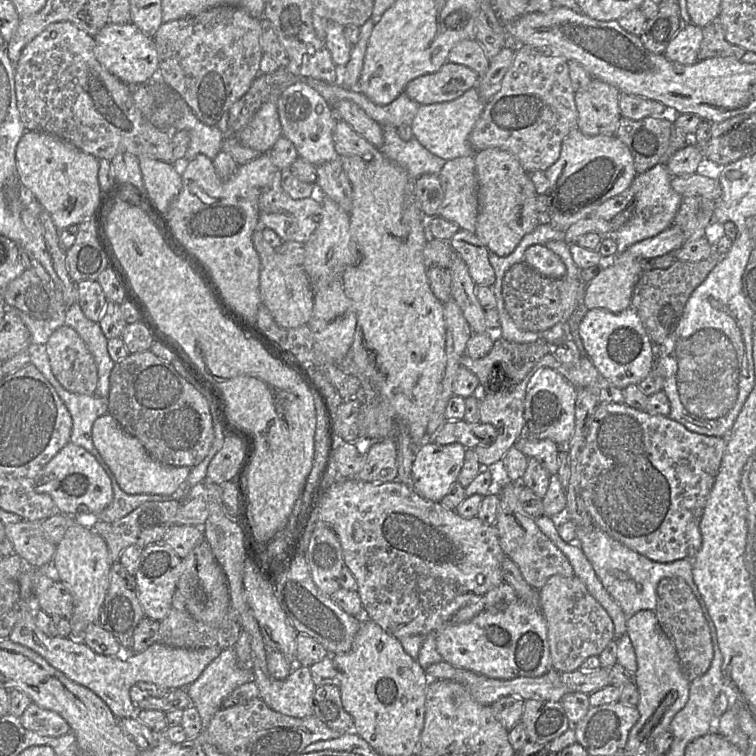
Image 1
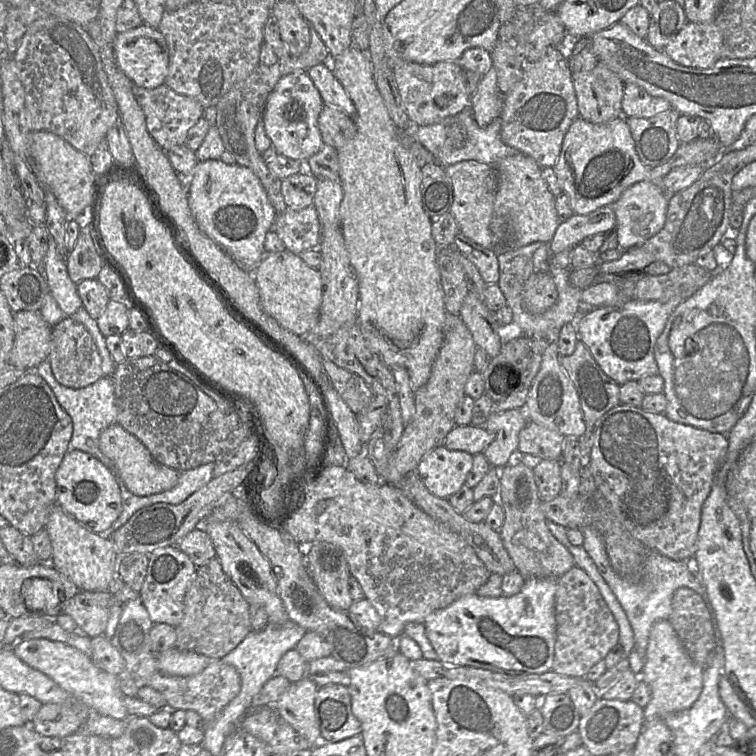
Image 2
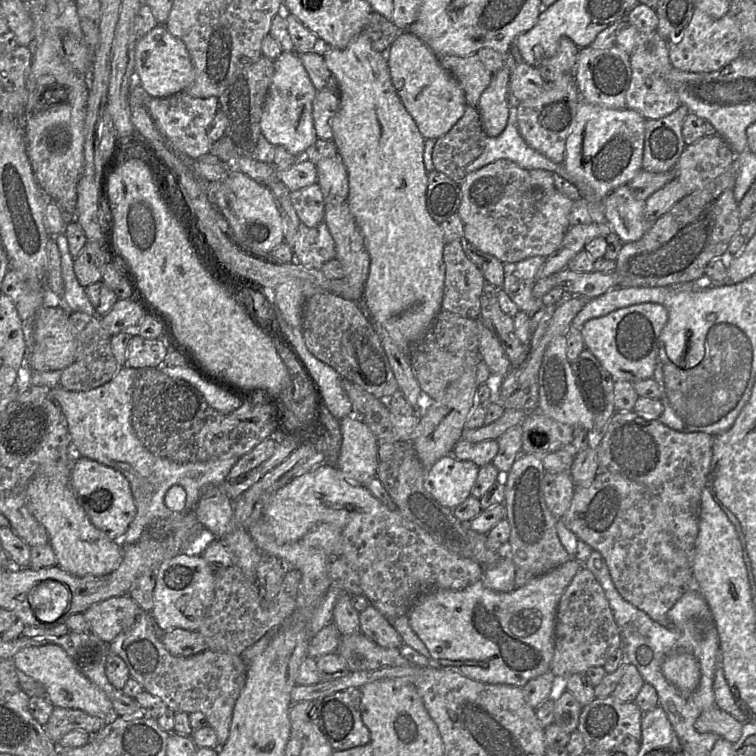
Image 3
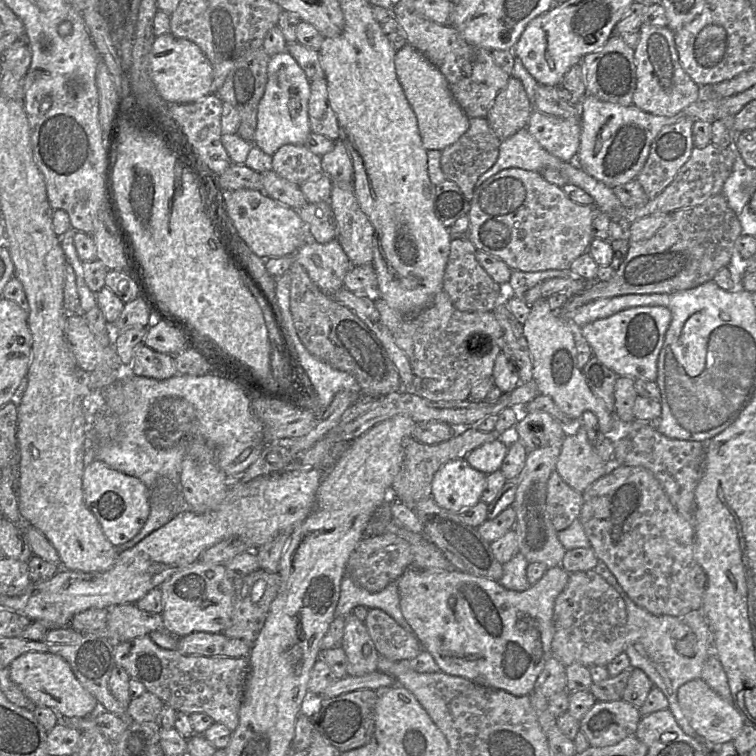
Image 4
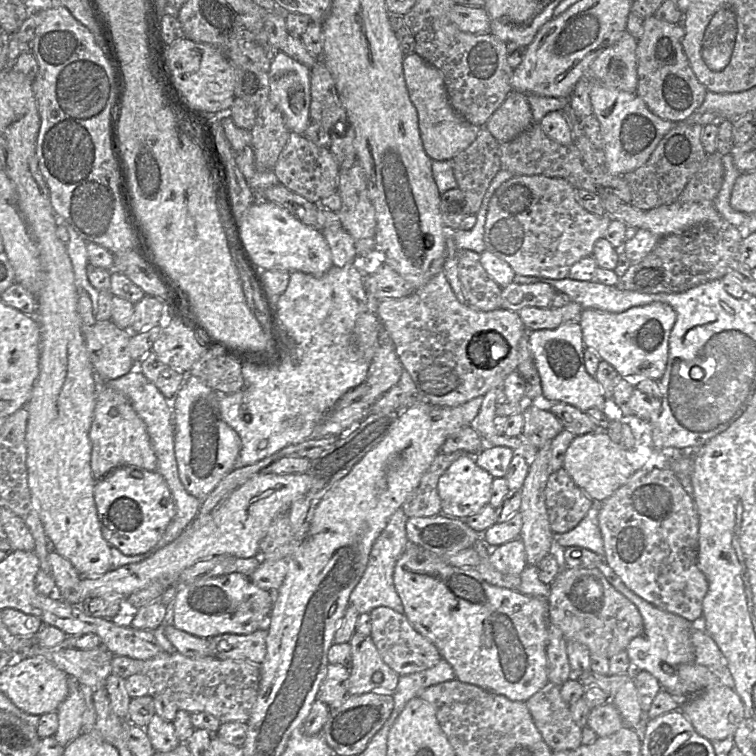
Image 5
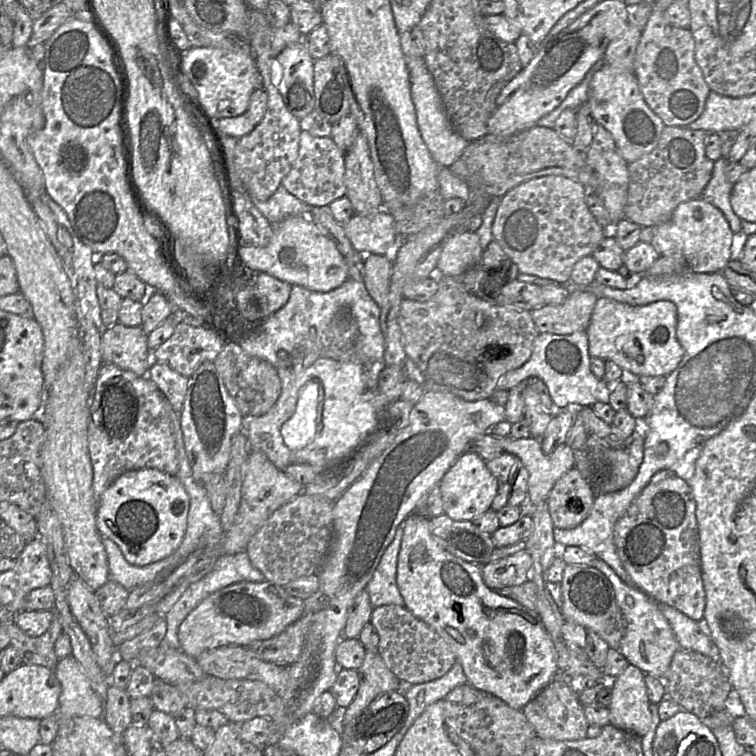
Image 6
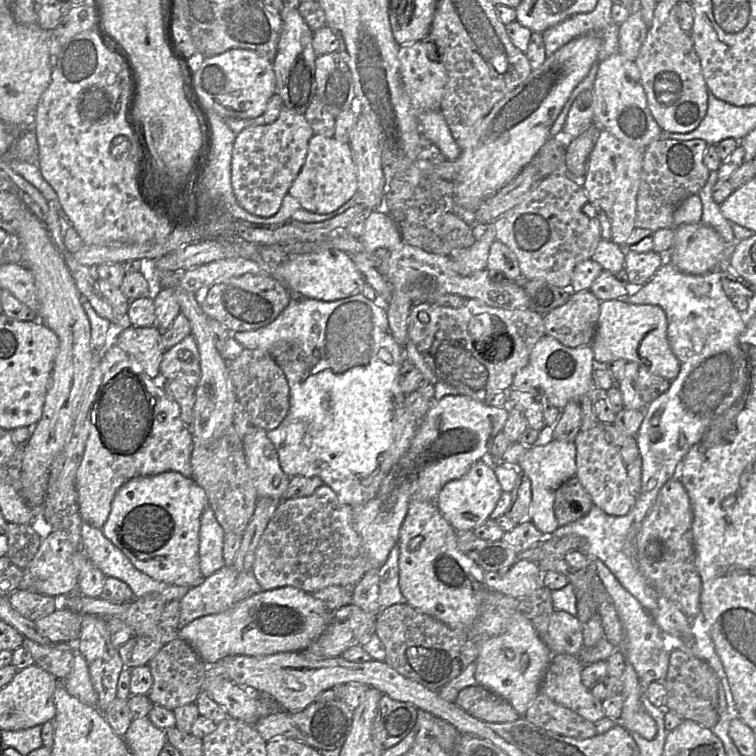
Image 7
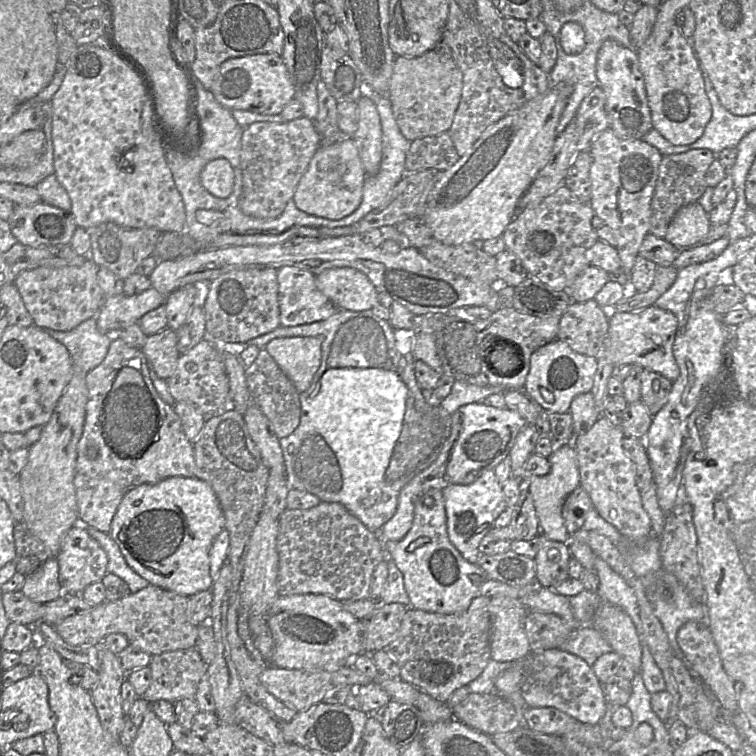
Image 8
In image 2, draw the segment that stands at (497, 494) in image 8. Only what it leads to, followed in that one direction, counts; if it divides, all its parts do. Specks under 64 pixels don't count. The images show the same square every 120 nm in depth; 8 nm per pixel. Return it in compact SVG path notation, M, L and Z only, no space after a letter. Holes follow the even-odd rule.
M440 446L423 457L417 473L430 493L448 500L465 485L473 466L473 457L468 452Z

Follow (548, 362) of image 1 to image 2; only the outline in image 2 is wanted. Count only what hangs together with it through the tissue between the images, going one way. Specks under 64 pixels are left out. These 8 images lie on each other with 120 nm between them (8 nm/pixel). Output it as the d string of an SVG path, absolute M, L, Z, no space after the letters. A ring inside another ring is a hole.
M580 340L572 355L560 356L559 362L577 391L586 429L592 429L595 434L598 420L609 410L621 404L619 398L620 384L603 372L587 347Z

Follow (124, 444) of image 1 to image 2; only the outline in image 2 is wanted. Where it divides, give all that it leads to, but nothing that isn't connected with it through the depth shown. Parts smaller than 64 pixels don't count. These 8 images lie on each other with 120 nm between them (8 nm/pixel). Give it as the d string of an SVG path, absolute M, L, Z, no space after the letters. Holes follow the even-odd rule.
M119 423L112 424L101 432L99 446L102 453L113 462L127 488L137 496L164 492L177 484L179 471L157 462L144 444Z

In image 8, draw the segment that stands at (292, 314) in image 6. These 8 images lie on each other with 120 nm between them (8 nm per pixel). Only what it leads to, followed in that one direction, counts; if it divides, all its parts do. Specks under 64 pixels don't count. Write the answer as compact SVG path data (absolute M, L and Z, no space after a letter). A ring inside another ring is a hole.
M338 308L325 320L297 326L279 325L244 344L265 349L271 340L281 337L314 337L321 341L322 349L320 367L309 389L299 394L300 423L289 436L280 438L289 489L311 493L322 502L340 503L370 531L378 533L394 515L401 489L416 478L429 480L431 465L458 438L457 426L441 406L427 403L416 380L416 359L412 353L399 351L394 328L372 310Z

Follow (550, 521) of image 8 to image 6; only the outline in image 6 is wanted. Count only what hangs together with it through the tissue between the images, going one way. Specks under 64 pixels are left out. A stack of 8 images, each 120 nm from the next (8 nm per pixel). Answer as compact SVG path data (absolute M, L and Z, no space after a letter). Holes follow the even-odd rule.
M510 436L499 438L503 450L513 454L526 467L529 472L526 511L531 511L547 501L549 493L554 484L567 471L575 467L574 450L566 443L558 446L552 453L544 454L541 447L541 440L535 437L513 439Z

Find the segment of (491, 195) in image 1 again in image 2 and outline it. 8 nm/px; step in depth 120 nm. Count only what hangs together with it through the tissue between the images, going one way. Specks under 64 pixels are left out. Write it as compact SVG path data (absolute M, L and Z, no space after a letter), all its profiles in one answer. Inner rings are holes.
M517 153L499 160L495 165L498 189L494 201L494 214L502 220L502 241L497 251L515 250L534 242L549 243L560 225L555 208L555 196L542 177L540 165L531 157Z

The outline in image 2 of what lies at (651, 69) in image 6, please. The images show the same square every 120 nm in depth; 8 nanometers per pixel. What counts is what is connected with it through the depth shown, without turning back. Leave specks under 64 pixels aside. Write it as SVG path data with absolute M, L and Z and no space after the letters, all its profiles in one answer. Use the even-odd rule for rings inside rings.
M634 83L624 85L622 113L624 117L650 118L670 109L668 100L648 94Z

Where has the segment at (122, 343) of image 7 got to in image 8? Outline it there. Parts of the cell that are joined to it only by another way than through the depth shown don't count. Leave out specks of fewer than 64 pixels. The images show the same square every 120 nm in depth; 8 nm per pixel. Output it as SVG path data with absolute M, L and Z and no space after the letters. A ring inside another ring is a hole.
M166 327L155 334L148 335L141 350L147 358L149 369L152 369L157 376L167 379L172 375L180 356L175 330Z

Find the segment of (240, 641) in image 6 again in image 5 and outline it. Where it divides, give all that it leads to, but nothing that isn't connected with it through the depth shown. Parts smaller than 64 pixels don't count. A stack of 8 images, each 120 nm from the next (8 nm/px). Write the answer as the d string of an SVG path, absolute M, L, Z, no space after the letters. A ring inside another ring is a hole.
M240 573L201 578L193 582L177 583L176 586L177 593L172 602L174 609L173 625L183 632L205 639L222 634L248 635L261 628L266 628L274 603L275 592L259 588L248 576Z

